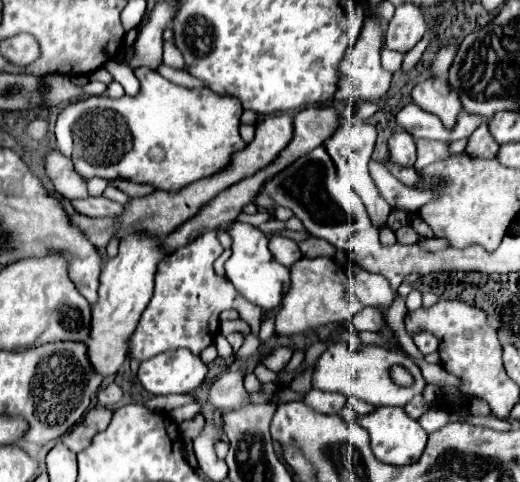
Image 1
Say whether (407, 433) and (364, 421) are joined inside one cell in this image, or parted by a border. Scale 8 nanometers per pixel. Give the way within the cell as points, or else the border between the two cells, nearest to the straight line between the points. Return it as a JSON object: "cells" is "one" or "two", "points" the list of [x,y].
{"cells":"one","points":[[400,432]]}

